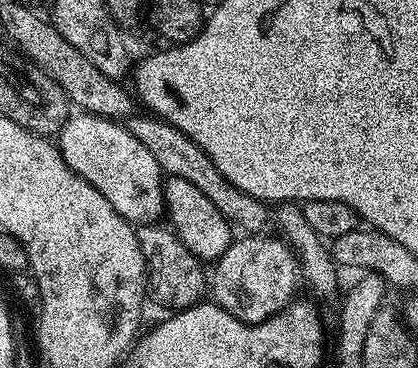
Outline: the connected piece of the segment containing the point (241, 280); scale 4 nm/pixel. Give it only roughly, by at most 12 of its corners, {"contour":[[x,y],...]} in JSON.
{"contour":[[239,237],[213,263],[213,301],[268,320],[296,290],[281,237]]}

